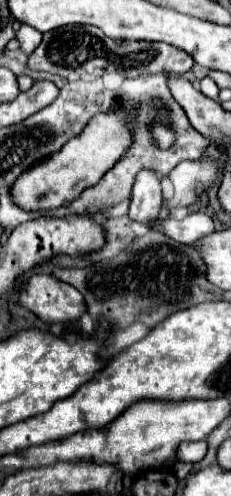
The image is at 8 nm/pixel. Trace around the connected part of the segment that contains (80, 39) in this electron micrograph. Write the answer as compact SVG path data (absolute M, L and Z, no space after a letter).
M69 24L61 26L55 30L49 30L43 34L41 44L33 50L29 56L29 68L33 70L45 70L51 74L59 76L71 76L71 74L93 74L93 76L103 76L105 72L117 68L117 74L123 78L137 78L137 76L147 76L147 74L157 74L157 72L167 72L167 74L181 74L193 68L193 58L185 52L179 50L171 44L165 42L115 42L107 38L99 28L95 26L81 26L81 24Z

